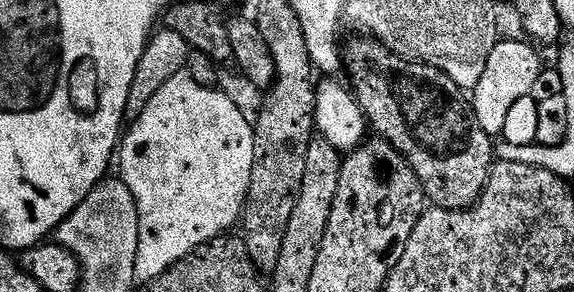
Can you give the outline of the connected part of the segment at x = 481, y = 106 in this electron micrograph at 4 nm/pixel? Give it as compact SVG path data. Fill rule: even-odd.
M498 40L497 46L487 59L487 67L483 67L483 76L471 90L471 108L479 127L487 131L494 139L501 137L501 132L507 120L507 111L518 99L530 96L534 92L537 80L541 77L541 57L532 49L534 46L528 40L505 41Z

